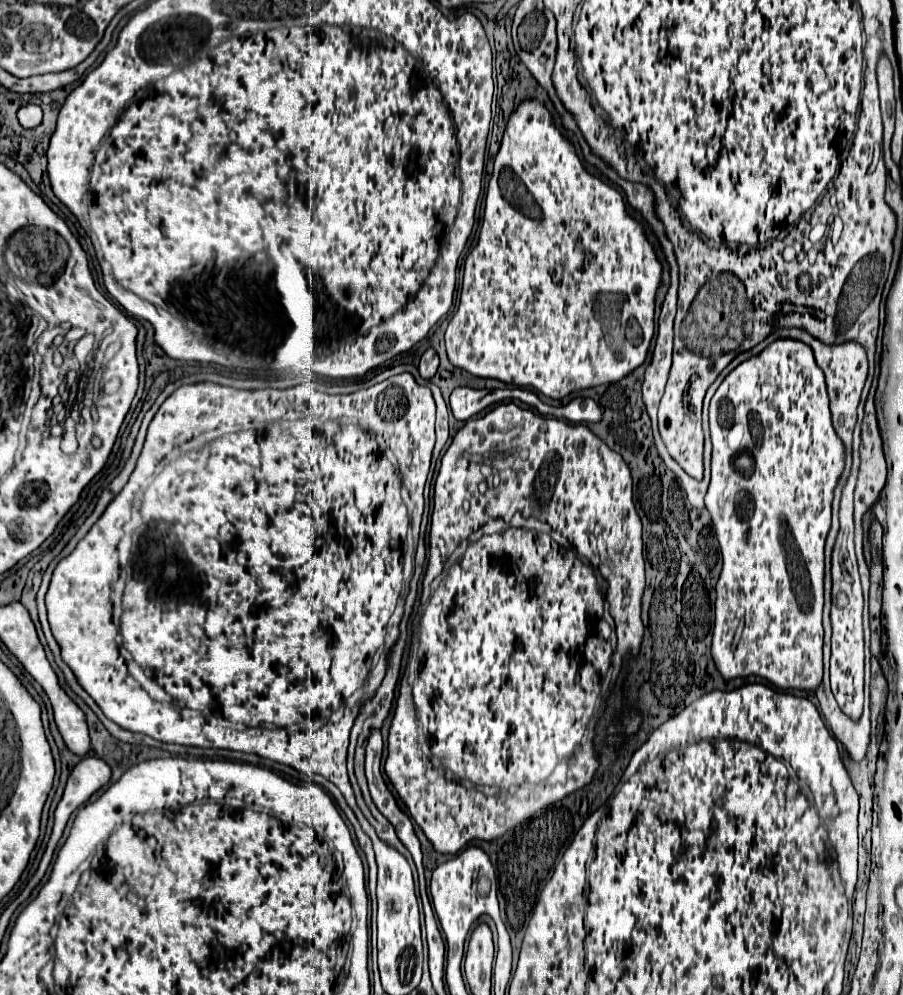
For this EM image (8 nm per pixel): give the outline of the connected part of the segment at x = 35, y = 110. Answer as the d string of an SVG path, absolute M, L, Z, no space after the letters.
M36 104L22 106L18 110L18 120L20 120L20 124L24 128L36 128L42 122L42 110L40 110L40 106L36 106Z

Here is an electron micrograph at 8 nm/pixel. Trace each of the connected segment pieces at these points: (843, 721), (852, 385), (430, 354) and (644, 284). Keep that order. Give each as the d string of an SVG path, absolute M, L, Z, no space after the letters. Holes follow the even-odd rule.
M862 546L862 561L858 561L859 565L859 574L860 580L863 590L864 596L864 610L863 610L863 628L864 628L864 642L865 642L865 677L864 677L864 712L862 712L862 718L858 720L858 722L854 722L850 716L846 716L842 710L840 710L840 706L838 706L835 697L832 693L830 687L830 678L829 678L829 666L830 666L830 656L831 656L831 636L832 636L832 628L830 622L830 644L828 644L828 636L824 636L824 645L823 645L823 665L824 665L824 673L822 678L822 684L816 688L816 698L818 698L818 702L820 702L820 712L824 714L824 718L826 718L826 722L828 722L828 726L830 726L830 730L834 732L834 736L846 746L846 750L848 750L848 754L854 758L854 760L862 760L864 756L866 756L866 748L868 748L868 742L870 742L870 678L871 678L871 652L870 652L870 638L871 638L871 630L870 630L870 621L869 621L869 588L870 588L870 571L869 565L866 564L864 554L863 554L863 546Z
M784 328L784 330L776 330L772 332L764 342L766 346L774 340L780 340L780 338L790 338L790 340L798 340L798 342L804 342L806 346L810 346L814 350L814 358L816 358L816 364L818 368L824 372L826 376L826 388L828 388L828 398L830 398L830 412L832 412L832 426L838 434L838 438L842 440L844 444L844 454L846 454L845 469L839 479L838 485L834 491L834 499L832 502L832 523L831 529L828 533L825 543L825 576L824 576L824 606L830 604L832 606L832 578L831 578L831 553L835 543L836 536L840 529L839 523L839 505L840 498L842 496L842 488L846 484L846 480L850 474L852 466L852 428L856 424L856 406L860 402L860 392L864 388L864 382L866 382L866 374L868 374L868 360L866 360L866 352L860 344L838 344L838 346L826 346L818 340L814 340L810 334L806 334L804 330L798 330L798 328Z
M428 348L422 354L418 368L420 368L420 376L426 378L426 380L430 380L436 374L436 370L438 370L438 354L436 354L434 348Z
M536 98L524 100L510 114L500 150L494 158L478 244L466 258L460 304L444 335L448 358L456 368L478 378L496 378L520 388L534 388L554 400L562 400L576 390L618 382L644 364L654 336L656 290L662 284L662 264L656 248L646 238L644 226L628 214L624 196L590 174L582 166L582 160L552 160L552 152L574 152L570 148L572 142L554 124L544 102ZM504 168L510 168L518 178L524 176L520 180L526 192L496 186ZM590 220L598 220L594 232L604 240L604 246L596 256L586 258L582 272L570 270L570 254ZM632 324L638 324L642 330L640 344L634 344L626 336Z

